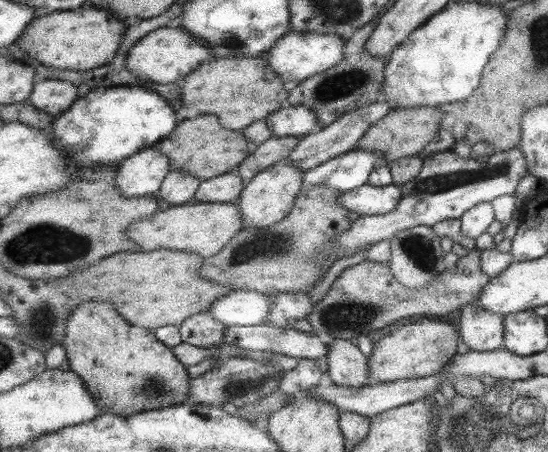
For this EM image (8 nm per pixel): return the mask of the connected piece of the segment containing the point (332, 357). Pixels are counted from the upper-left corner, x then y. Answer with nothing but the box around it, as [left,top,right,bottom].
[325,338,369,389]

